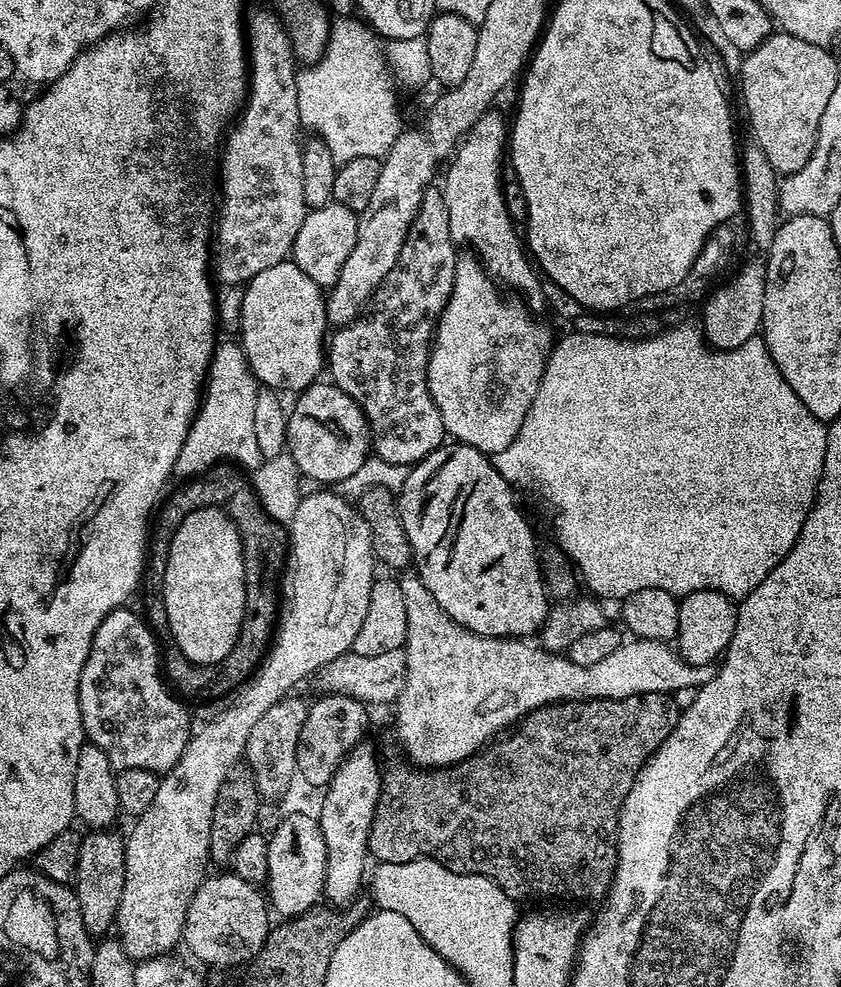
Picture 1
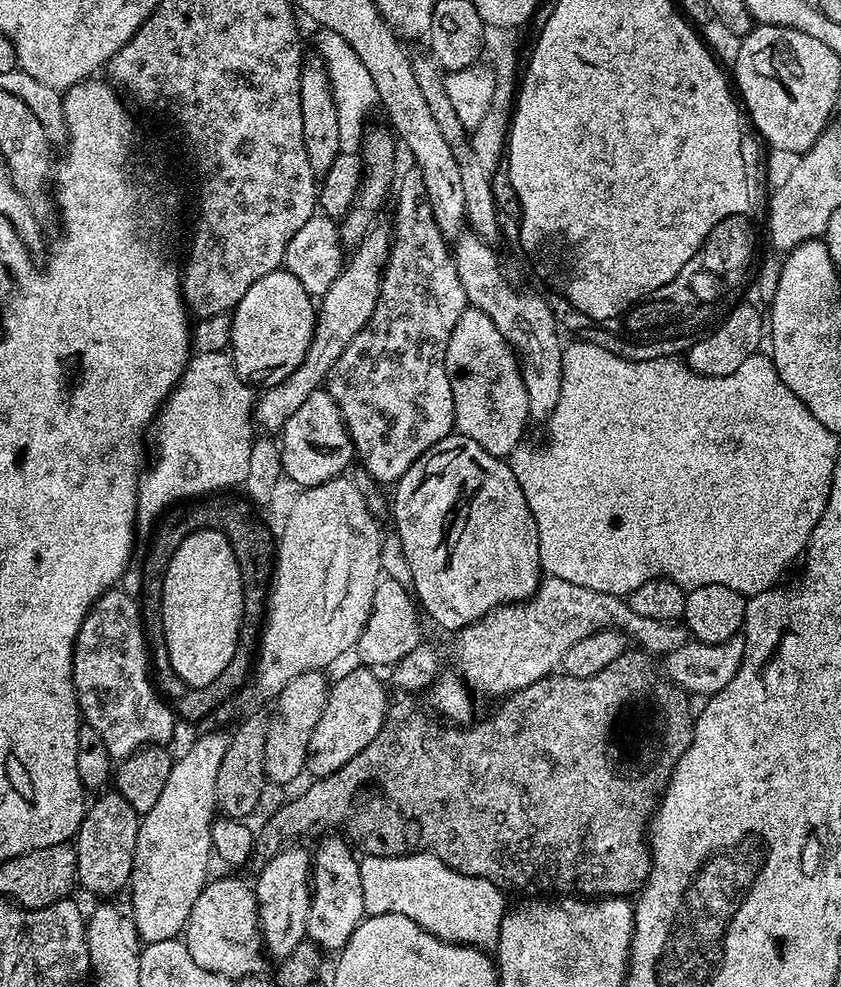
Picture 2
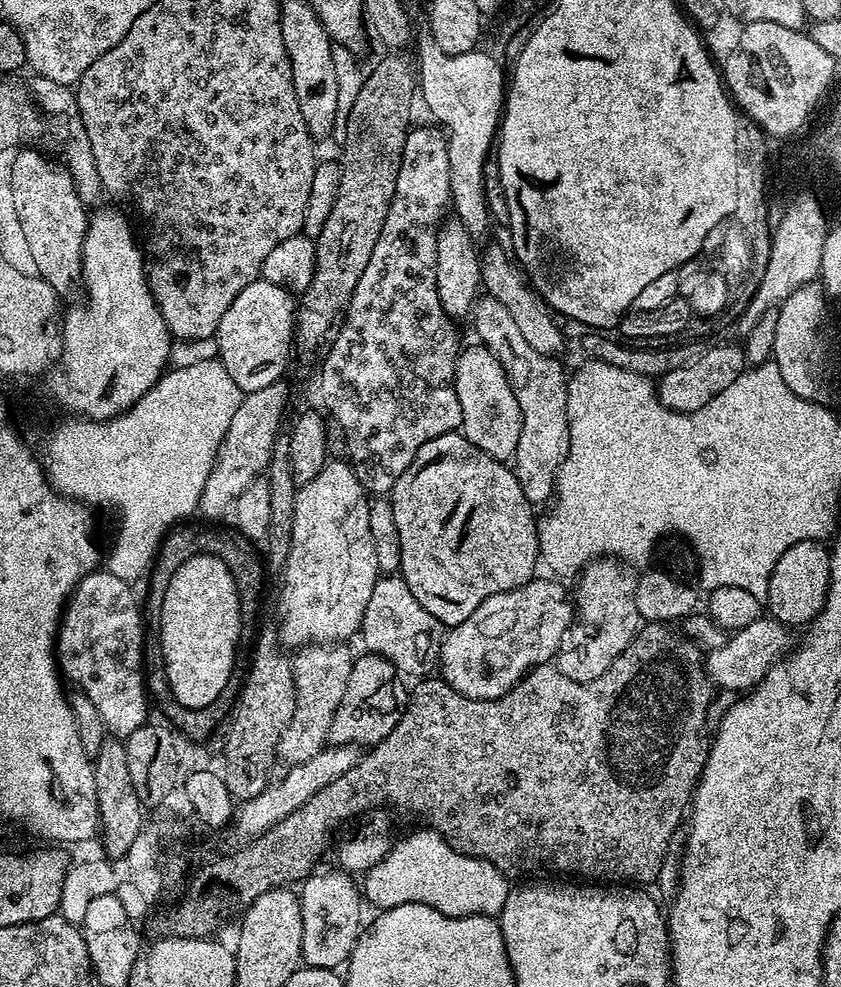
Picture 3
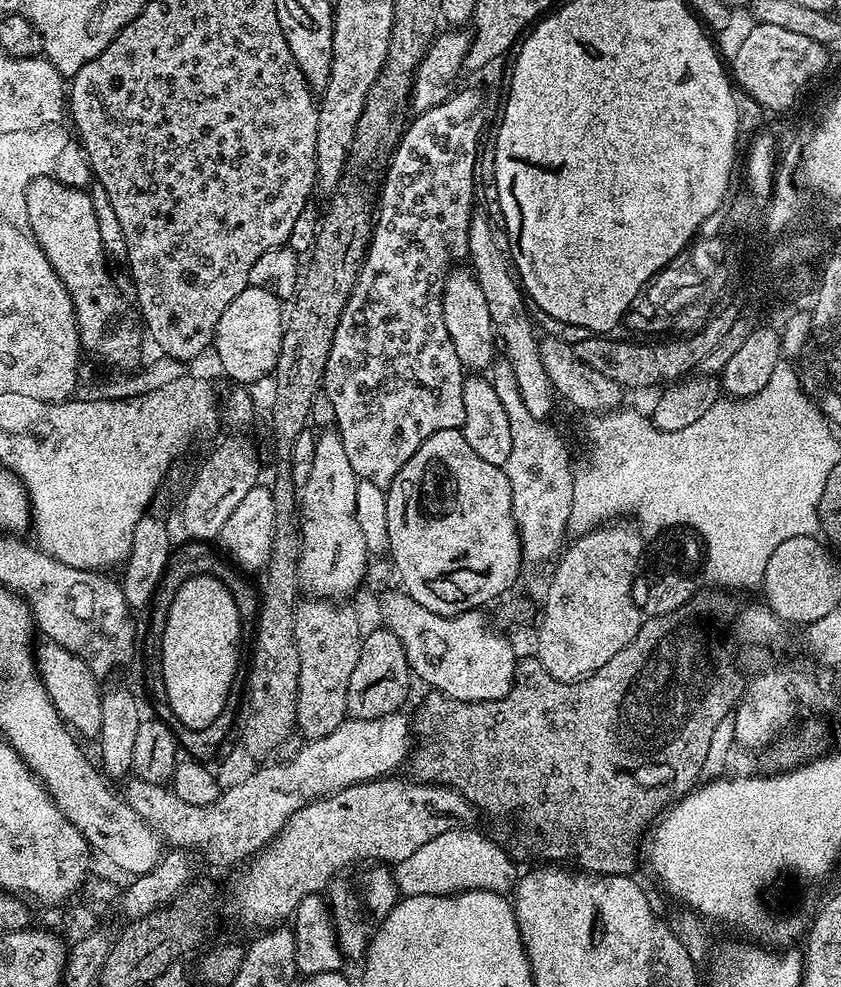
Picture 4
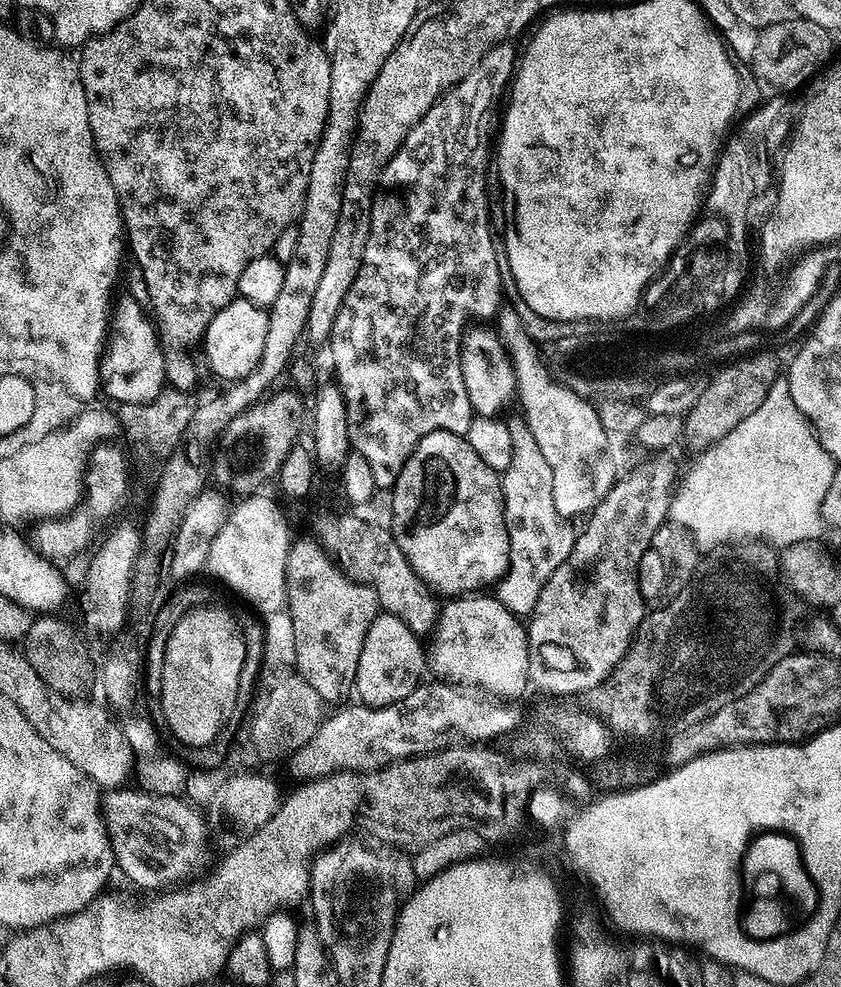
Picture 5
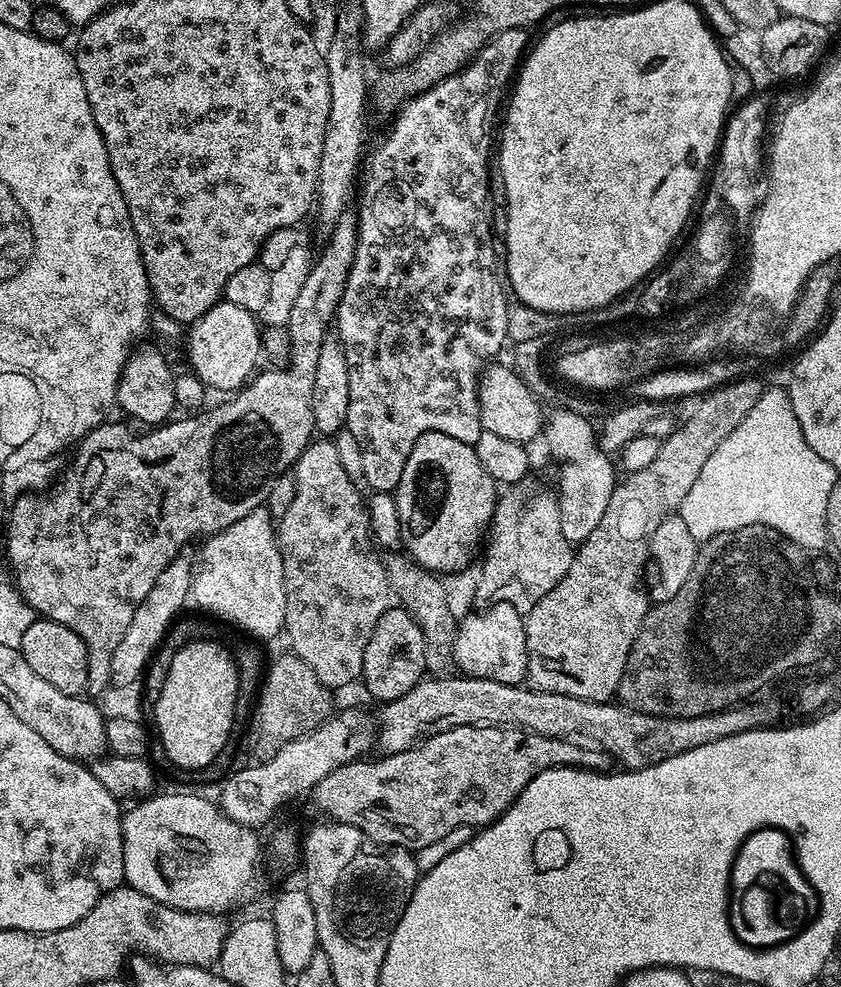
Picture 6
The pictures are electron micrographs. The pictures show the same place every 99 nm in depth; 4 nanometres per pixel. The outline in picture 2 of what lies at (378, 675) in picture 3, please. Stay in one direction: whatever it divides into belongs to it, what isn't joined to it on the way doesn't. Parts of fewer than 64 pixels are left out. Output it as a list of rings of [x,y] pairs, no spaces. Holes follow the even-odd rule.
[[[355,666],[345,676],[331,681],[326,698],[326,706],[322,710],[322,718],[318,718],[318,726],[314,726],[314,734],[310,734],[310,746],[306,746],[306,762],[304,767],[307,775],[312,778],[334,774],[354,754],[366,750],[370,742],[382,730],[382,722],[386,722],[390,703],[389,689],[375,676],[368,666]]]

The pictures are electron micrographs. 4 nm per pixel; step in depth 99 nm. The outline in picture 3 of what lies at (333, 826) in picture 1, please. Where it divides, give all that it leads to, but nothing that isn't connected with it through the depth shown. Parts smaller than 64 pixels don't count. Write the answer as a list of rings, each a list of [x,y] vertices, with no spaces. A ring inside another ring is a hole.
[[[343,870],[309,875],[299,885],[302,910],[302,960],[309,968],[340,970],[348,963],[356,941],[360,939],[362,892],[351,875]],[[317,875],[317,876],[316,876]],[[305,883],[305,884],[304,884]],[[304,884],[304,885],[303,885]]]

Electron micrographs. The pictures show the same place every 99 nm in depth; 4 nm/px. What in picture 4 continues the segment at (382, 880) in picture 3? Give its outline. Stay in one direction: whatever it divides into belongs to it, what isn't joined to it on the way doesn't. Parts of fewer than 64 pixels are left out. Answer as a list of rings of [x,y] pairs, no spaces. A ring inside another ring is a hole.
[[[451,828],[426,846],[418,846],[410,858],[395,865],[396,887],[404,896],[450,896],[477,888],[508,894],[513,891],[518,875],[514,862],[503,847],[488,834],[475,828]]]

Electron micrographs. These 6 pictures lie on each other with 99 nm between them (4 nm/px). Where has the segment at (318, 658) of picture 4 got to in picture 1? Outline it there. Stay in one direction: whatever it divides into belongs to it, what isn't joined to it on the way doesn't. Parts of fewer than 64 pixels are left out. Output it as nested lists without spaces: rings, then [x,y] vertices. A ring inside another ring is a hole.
[[[289,694],[278,701],[258,722],[254,722],[254,730],[250,730],[250,738],[246,738],[244,747],[243,763],[248,763],[247,771],[256,788],[265,801],[280,796],[292,780],[297,779],[296,774],[296,750],[298,748],[298,734],[302,734],[302,722],[306,722],[309,701],[299,700],[296,694]]]

